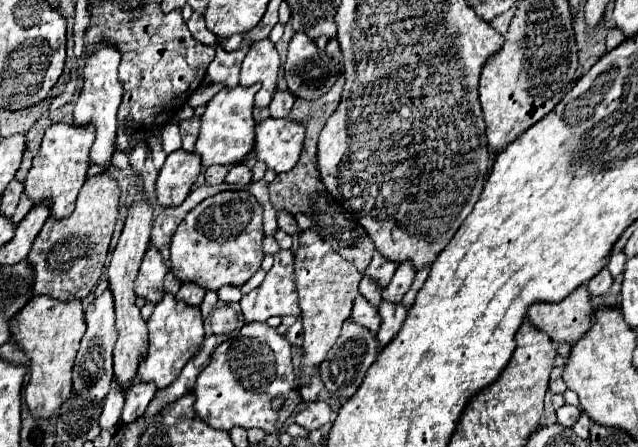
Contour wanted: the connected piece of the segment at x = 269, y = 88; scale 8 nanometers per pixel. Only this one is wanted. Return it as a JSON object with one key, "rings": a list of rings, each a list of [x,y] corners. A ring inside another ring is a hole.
{"rings":[[[261,40],[251,44],[239,72],[239,84],[251,86],[261,82],[261,90],[255,94],[255,106],[265,108],[269,106],[275,88],[277,88],[277,74],[279,74],[279,54],[271,40]]]}

